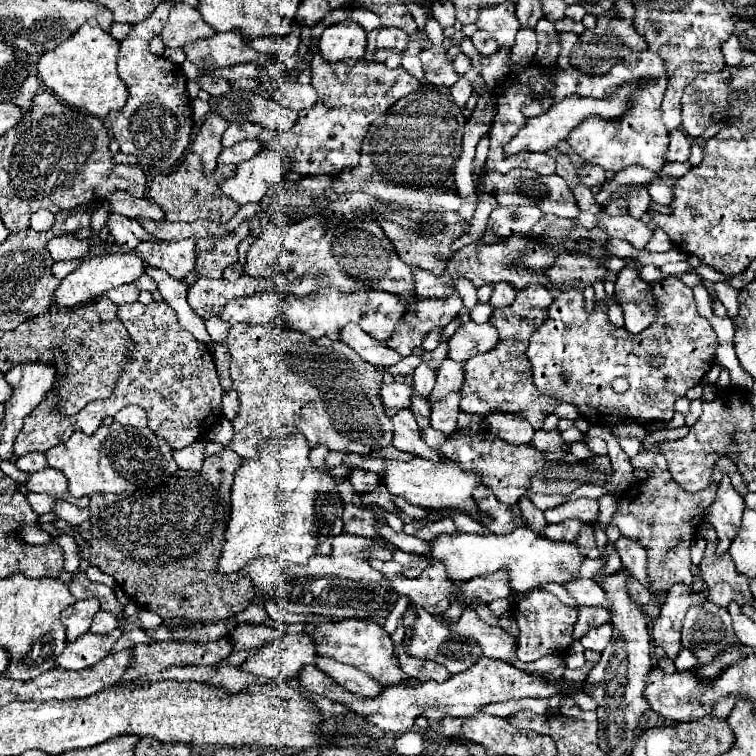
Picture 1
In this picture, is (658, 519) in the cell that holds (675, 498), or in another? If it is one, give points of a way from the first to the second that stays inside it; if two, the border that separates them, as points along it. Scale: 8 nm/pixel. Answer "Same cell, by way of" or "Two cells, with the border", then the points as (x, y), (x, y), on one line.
Same cell, by way of (666, 508)

